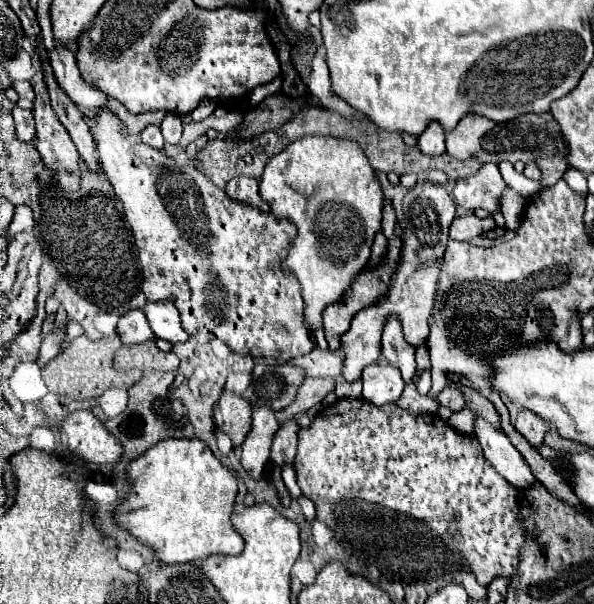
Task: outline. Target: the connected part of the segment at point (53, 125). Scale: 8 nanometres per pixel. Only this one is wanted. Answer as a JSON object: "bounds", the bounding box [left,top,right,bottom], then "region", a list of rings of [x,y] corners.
{"bounds":[30,54,80,190],"region":[[[34,54],[32,56],[34,62],[34,68],[36,68],[36,74],[30,78],[30,84],[34,88],[34,120],[36,120],[36,148],[38,152],[42,154],[42,160],[46,162],[48,168],[56,170],[58,176],[60,176],[60,186],[64,190],[78,190],[78,184],[80,184],[80,158],[78,158],[78,152],[76,152],[76,146],[70,138],[70,134],[66,134],[66,128],[62,126],[62,122],[58,122],[58,118],[54,118],[54,110],[50,106],[50,96],[46,94],[46,84],[44,84],[44,78],[42,78],[42,68],[40,68],[40,56]]]}

